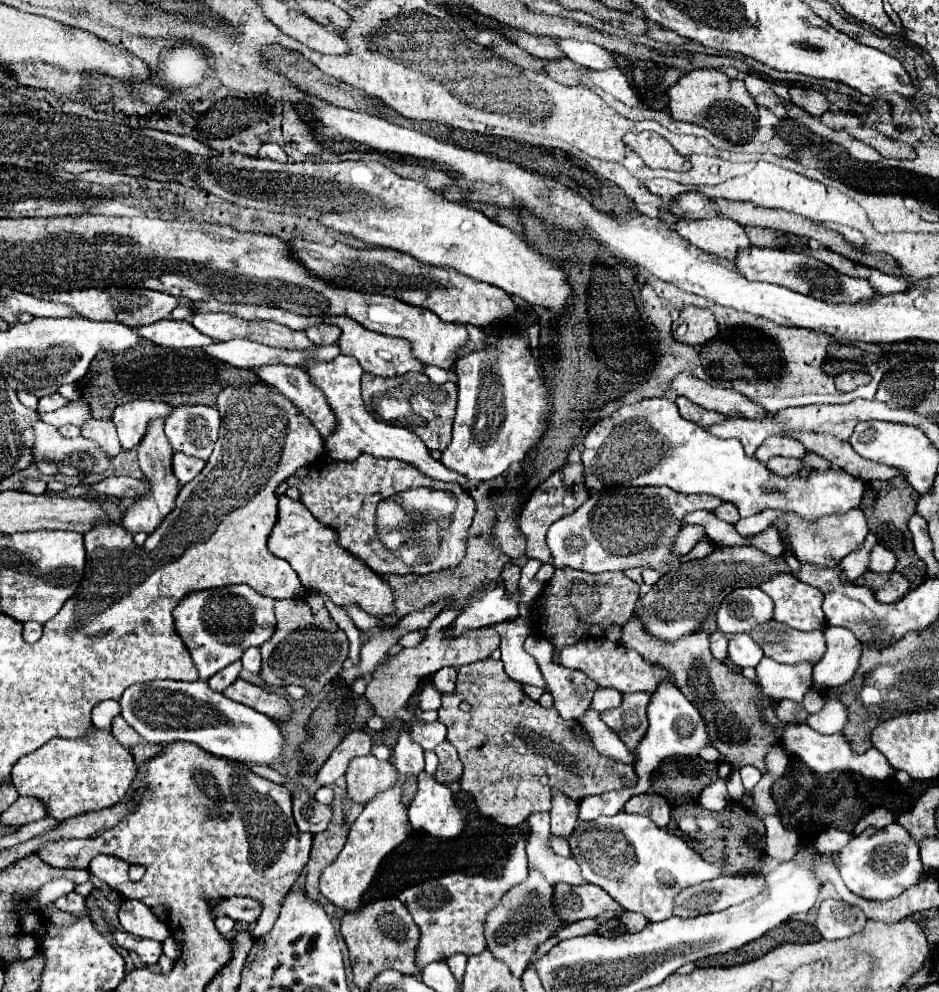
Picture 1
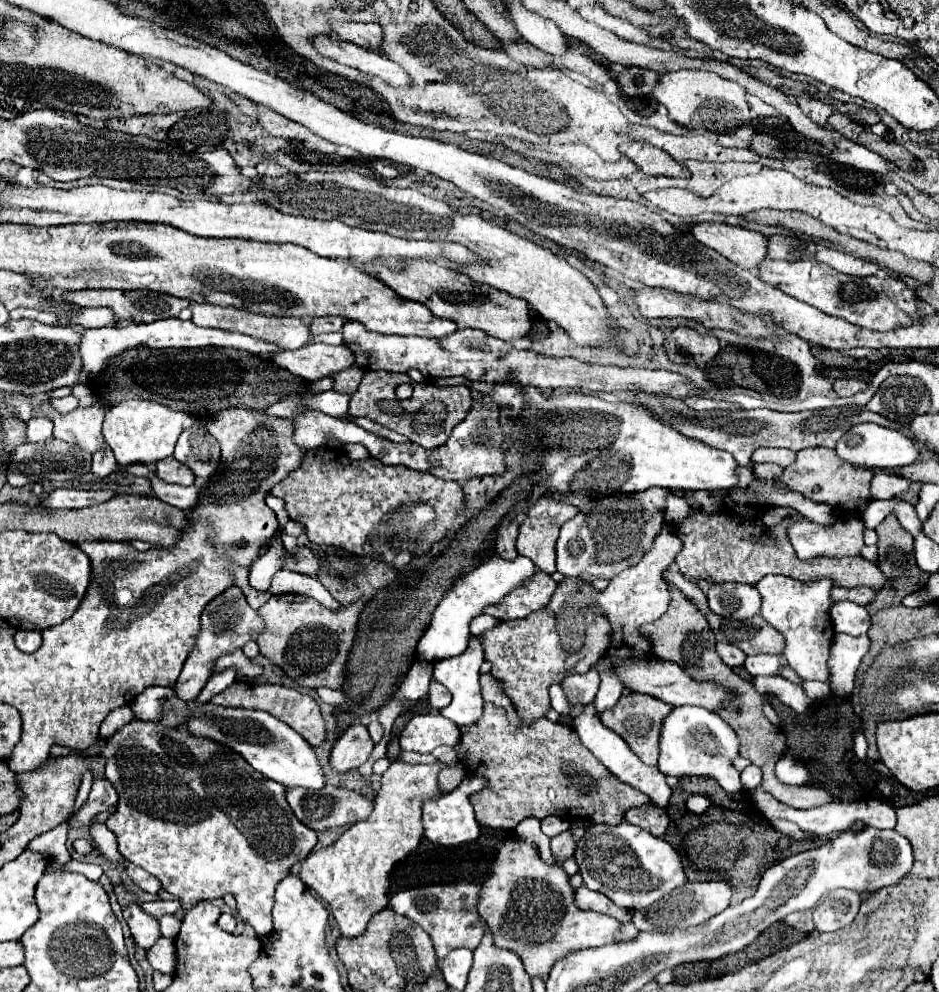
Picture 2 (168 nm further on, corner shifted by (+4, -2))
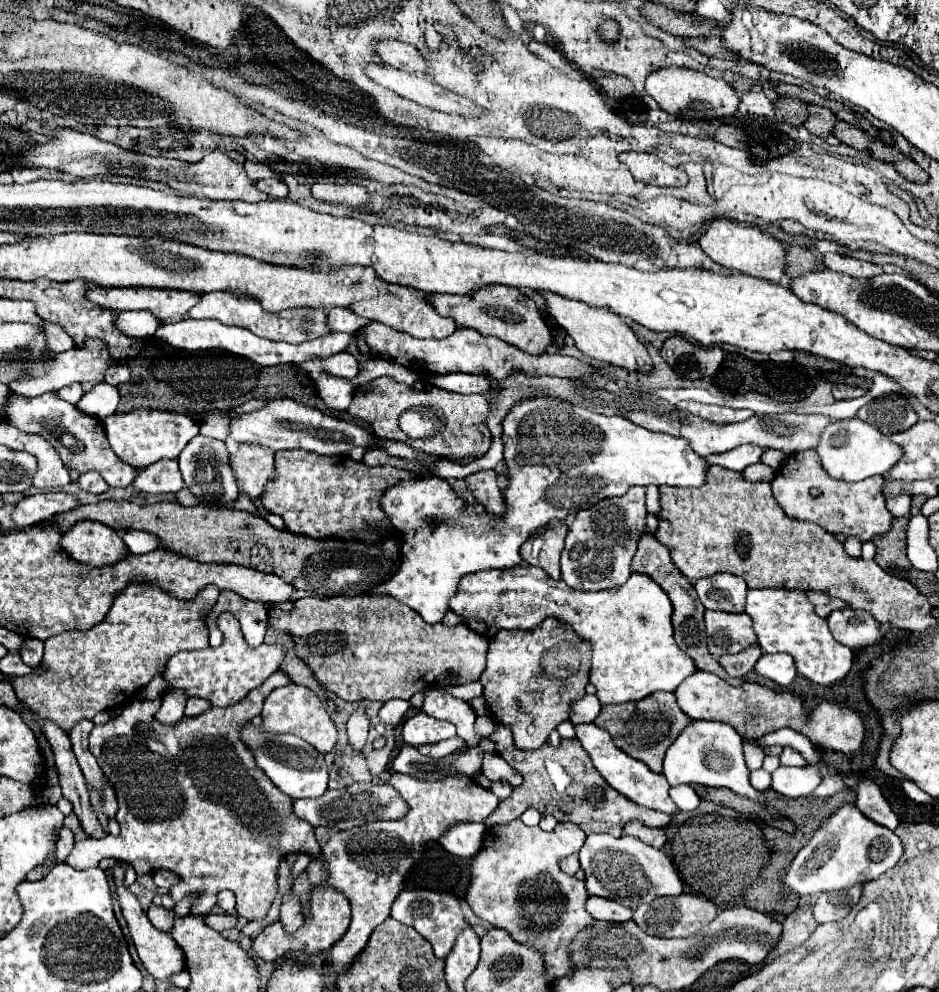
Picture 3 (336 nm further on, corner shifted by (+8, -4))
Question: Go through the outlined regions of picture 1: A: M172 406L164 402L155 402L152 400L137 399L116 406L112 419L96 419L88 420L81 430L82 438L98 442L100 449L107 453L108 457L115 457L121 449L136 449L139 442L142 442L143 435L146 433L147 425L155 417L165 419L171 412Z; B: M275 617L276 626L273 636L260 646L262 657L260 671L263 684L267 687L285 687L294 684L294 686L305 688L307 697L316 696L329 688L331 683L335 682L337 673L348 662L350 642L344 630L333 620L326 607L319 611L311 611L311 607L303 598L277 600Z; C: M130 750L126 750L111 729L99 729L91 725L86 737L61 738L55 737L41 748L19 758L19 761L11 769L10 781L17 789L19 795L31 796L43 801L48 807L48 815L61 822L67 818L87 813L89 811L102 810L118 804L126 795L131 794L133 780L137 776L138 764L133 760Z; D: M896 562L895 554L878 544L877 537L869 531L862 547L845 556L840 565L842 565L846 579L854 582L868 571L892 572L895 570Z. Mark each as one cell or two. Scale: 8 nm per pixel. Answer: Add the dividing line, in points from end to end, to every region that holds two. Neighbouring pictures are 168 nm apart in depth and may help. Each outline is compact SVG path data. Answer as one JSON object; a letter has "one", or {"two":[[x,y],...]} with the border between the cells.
{"A":{"two":[[112,419],[111,421],[115,426],[115,431],[122,448]]},"B":"one","C":"one","D":{"two":[[877,542],[870,551],[870,570]]}}

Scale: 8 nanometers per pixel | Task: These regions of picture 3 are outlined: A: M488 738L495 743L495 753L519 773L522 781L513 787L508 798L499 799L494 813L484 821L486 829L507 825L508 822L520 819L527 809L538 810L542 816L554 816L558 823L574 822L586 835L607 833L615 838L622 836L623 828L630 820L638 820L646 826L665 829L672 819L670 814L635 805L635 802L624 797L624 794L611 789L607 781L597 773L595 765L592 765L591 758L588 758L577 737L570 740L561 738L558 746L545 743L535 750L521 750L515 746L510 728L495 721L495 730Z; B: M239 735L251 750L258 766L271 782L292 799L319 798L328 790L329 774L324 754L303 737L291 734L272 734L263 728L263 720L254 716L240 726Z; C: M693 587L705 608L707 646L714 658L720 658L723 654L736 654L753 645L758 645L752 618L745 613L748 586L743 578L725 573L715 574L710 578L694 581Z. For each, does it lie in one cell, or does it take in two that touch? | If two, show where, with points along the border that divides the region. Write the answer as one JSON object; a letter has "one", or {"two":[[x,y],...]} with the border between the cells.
{"A":"one","B":"one","C":{"two":[[705,609],[725,611],[744,612]]}}

